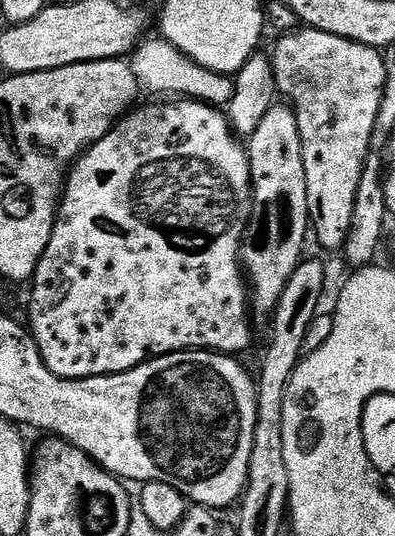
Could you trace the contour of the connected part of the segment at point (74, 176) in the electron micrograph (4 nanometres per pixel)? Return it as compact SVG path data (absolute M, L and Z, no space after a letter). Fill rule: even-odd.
M179 98L177 101L150 101L147 107L135 106L133 110L122 116L114 128L104 136L101 141L94 143L90 148L71 166L68 178L64 184L64 190L60 196L60 206L56 212L52 237L48 241L48 249L38 258L38 268L34 270L34 278L30 291L30 323L28 330L34 337L34 344L38 347L40 357L44 365L56 377L61 379L87 379L97 375L119 375L130 371L133 367L139 367L141 363L147 363L149 359L158 359L162 355L171 355L177 351L216 351L231 357L237 356L237 351L242 351L250 343L250 319L252 320L252 308L248 302L248 283L244 278L240 256L242 253L242 234L246 232L246 225L250 222L250 204L254 197L254 190L250 188L250 157L245 146L240 144L239 136L234 134L229 119L217 107L211 107L208 103L200 103L197 99Z

